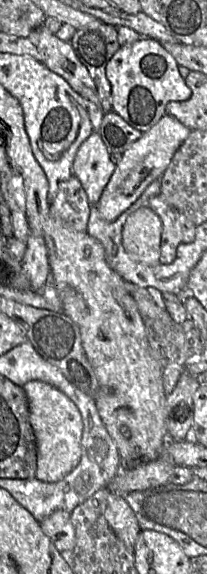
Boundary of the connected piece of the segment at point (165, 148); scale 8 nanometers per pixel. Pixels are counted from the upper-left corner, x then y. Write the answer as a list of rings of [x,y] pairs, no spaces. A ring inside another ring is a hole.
[[[164,115],[148,131],[142,133],[141,137],[133,142],[122,154],[115,170],[105,186],[98,203],[97,210],[101,218],[111,222],[116,220],[126,211],[146,190],[146,188],[156,179],[159,179],[168,167],[173,155],[189,136],[191,130],[183,125],[178,119],[170,115]]]

